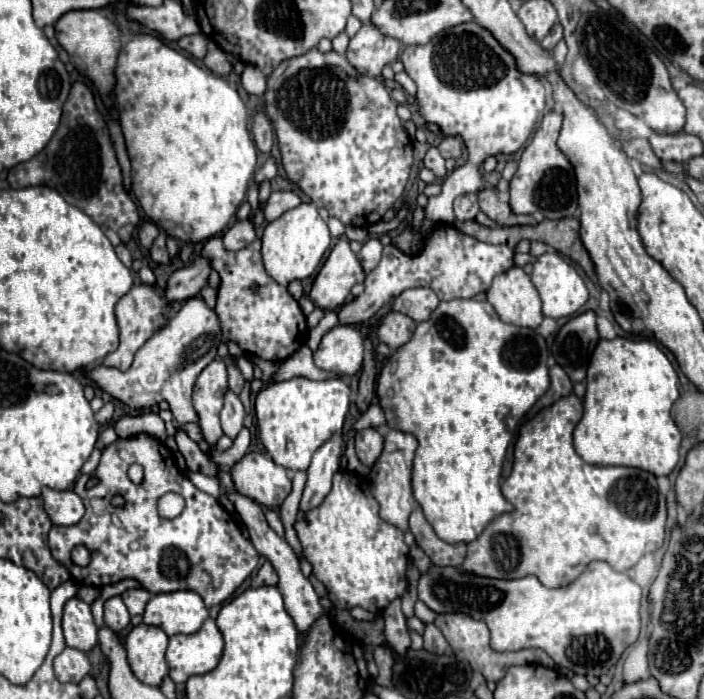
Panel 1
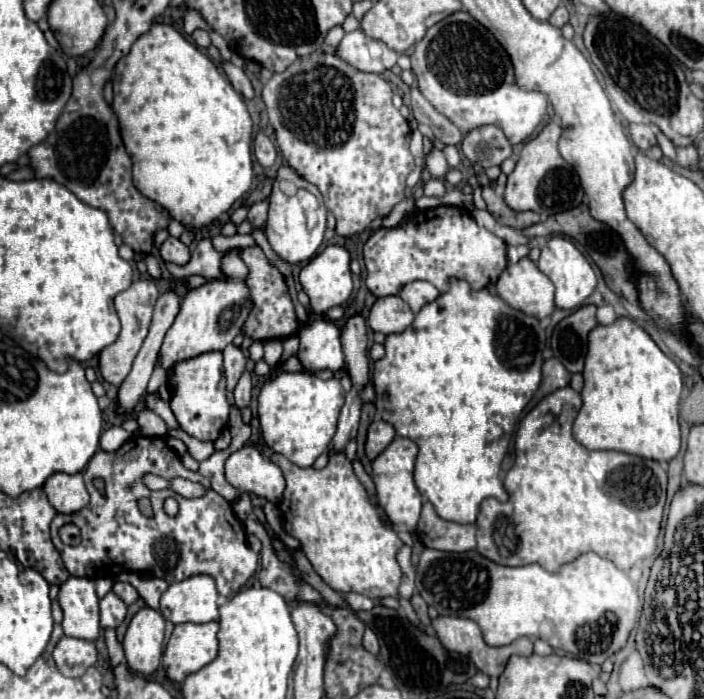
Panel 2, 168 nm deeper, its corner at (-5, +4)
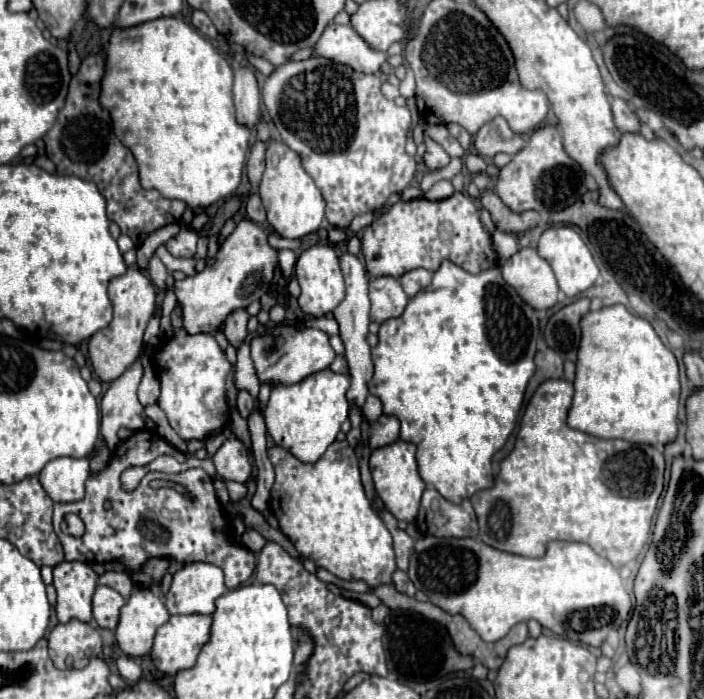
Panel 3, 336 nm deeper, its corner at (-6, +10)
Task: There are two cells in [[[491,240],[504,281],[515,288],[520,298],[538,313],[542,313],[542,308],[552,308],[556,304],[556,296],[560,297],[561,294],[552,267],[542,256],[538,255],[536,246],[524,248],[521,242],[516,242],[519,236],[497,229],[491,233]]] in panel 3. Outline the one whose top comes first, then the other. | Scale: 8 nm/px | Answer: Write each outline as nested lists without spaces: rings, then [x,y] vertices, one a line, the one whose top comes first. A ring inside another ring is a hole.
[[[497,229],[491,233],[491,240],[497,255],[497,265],[499,266],[504,264],[509,256],[516,254],[521,246],[521,242],[516,242],[516,240],[519,240],[519,236],[509,232],[501,232]]]
[[[521,245],[500,267],[504,281],[538,313],[542,313],[542,308],[552,308],[556,296],[561,296],[552,267],[538,255],[534,245],[532,248]]]

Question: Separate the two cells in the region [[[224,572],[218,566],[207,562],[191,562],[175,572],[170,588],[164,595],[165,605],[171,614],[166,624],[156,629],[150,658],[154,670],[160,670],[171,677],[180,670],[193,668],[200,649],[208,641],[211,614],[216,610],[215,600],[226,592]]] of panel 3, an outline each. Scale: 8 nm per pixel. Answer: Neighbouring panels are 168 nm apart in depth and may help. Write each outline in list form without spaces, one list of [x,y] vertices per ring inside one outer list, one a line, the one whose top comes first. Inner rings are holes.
[[[191,562],[175,572],[164,595],[171,615],[211,615],[215,600],[226,592],[224,572],[207,562]]]
[[[187,614],[187,615],[170,615],[166,624],[156,629],[150,658],[154,663],[154,670],[160,670],[171,677],[180,670],[193,668],[196,659],[199,656],[200,649],[208,641],[210,635],[210,626],[212,624],[211,615]]]

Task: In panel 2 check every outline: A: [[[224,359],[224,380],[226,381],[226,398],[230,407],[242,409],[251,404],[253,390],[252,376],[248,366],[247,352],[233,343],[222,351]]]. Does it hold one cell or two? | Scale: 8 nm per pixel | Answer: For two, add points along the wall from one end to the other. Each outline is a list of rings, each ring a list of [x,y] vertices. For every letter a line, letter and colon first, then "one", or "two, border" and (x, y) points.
A: two, border (248, 369), (240, 375), (235, 384), (233, 397), (236, 406)

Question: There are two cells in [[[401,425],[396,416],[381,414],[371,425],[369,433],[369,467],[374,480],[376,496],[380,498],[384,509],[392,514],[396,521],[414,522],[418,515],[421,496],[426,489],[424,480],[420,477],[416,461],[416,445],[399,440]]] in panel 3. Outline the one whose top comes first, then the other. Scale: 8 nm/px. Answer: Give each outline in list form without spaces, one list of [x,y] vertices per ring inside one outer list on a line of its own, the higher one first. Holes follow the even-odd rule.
[[[381,414],[380,418],[371,425],[369,433],[369,448],[371,451],[383,448],[397,442],[400,437],[401,425],[396,416]]]
[[[398,440],[371,451],[369,457],[376,496],[380,498],[384,509],[392,514],[396,521],[404,520],[407,523],[415,521],[421,505],[421,496],[427,487],[419,474],[416,452],[416,445]]]

